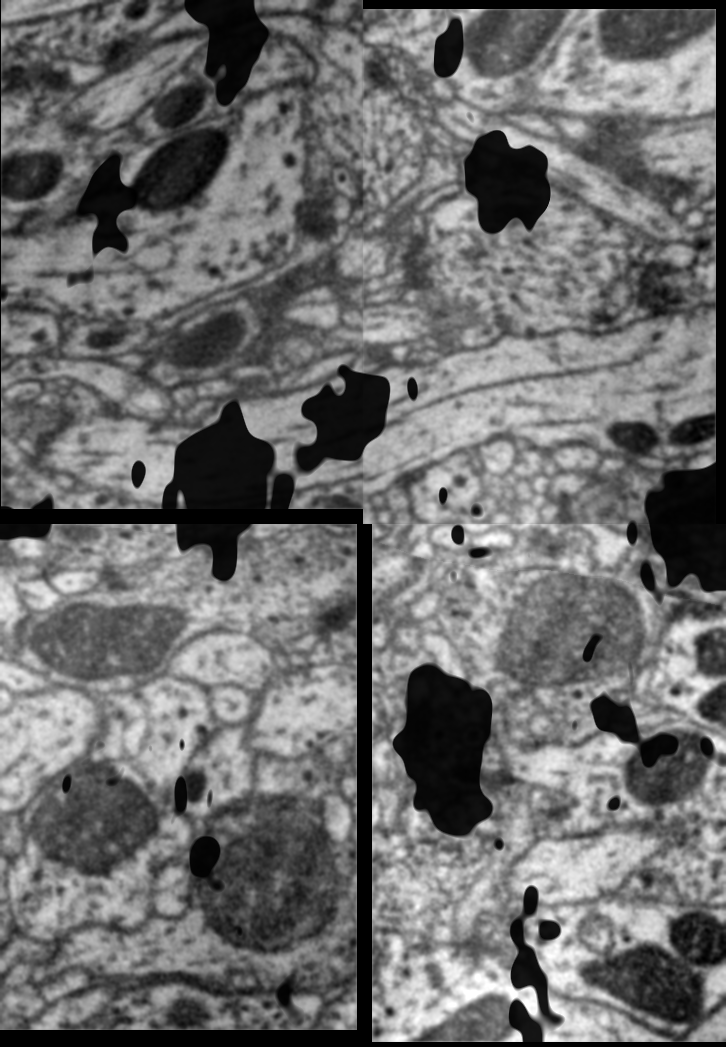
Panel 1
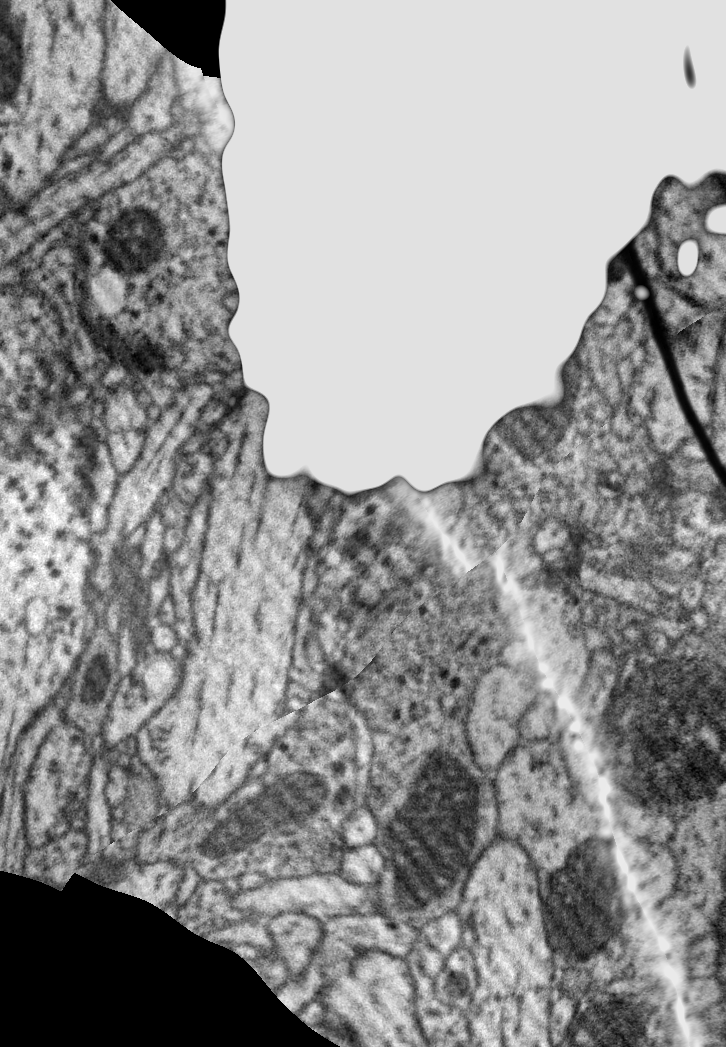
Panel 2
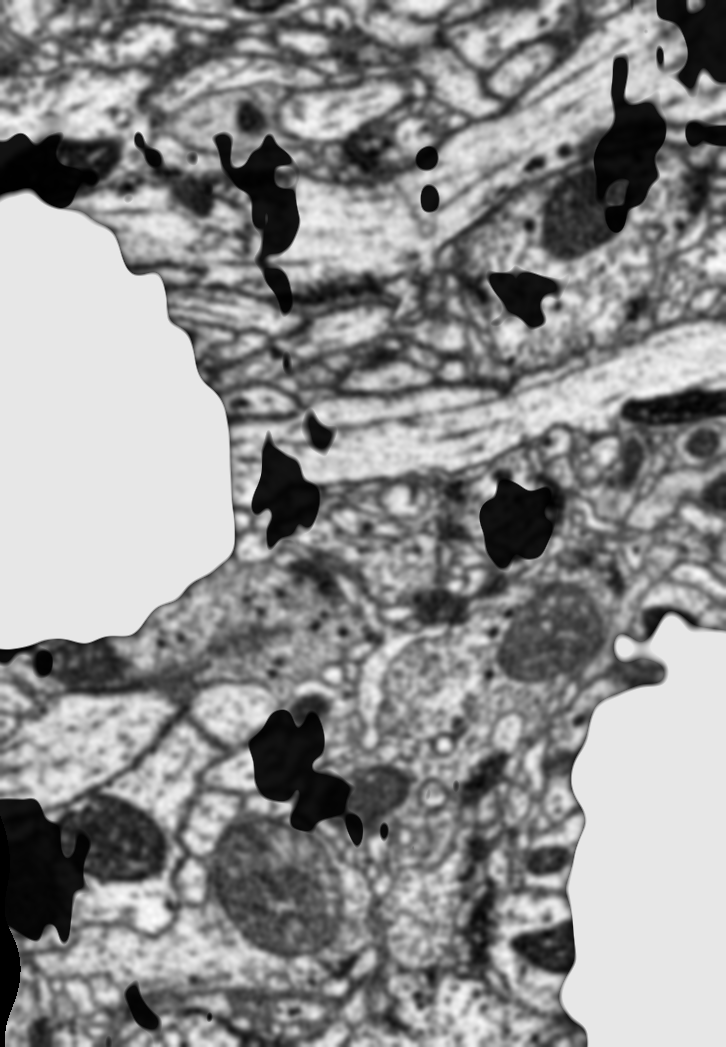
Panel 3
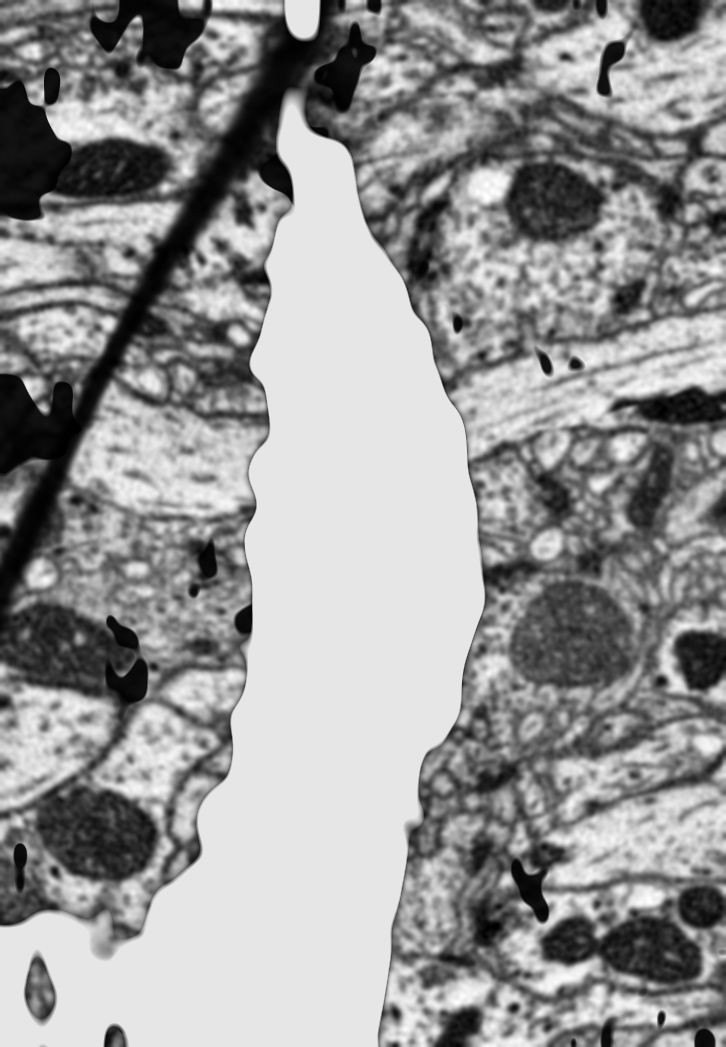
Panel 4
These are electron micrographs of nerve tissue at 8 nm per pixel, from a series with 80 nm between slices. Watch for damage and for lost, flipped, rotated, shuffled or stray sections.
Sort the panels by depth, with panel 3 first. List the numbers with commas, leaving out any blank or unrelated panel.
3, 4, 2, 1

